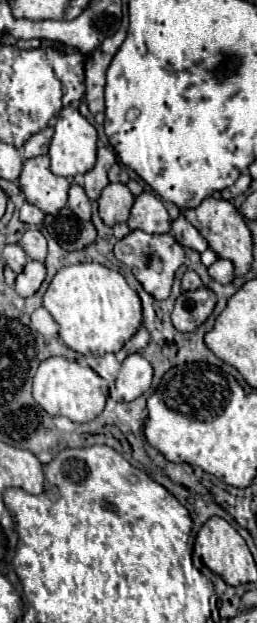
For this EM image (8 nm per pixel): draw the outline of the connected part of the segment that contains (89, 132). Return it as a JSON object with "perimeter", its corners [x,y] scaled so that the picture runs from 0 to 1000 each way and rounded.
{"perimeter":[[[245,172],[222,197],[214,217],[191,233],[191,255],[198,255],[198,278],[237,284],[292,284],[300,278],[339,278],[370,265],[377,252],[377,210],[370,204],[307,181],[292,172]]]}

